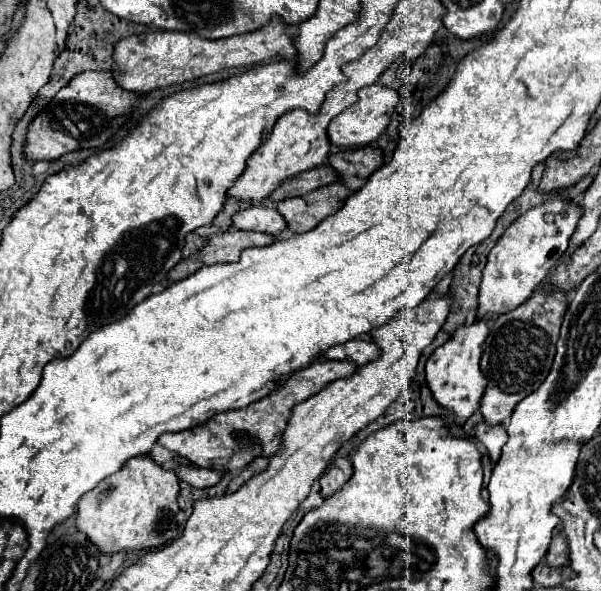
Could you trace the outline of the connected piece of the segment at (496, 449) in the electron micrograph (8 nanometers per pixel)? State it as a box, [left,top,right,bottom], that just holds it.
[464,411,508,465]

